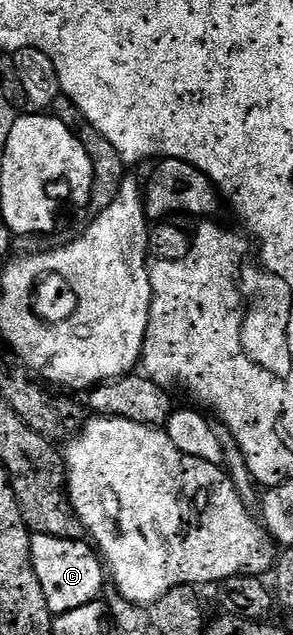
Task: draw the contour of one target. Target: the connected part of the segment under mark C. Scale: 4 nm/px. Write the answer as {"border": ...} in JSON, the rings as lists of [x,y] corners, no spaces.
{"border":[[[53,534],[33,535],[31,557],[35,565],[35,577],[39,577],[39,585],[43,585],[43,597],[47,597],[47,609],[54,616],[59,616],[77,609],[79,605],[94,602],[105,583],[107,587],[107,571],[100,554],[88,542],[85,544],[77,539],[60,539]]]}

